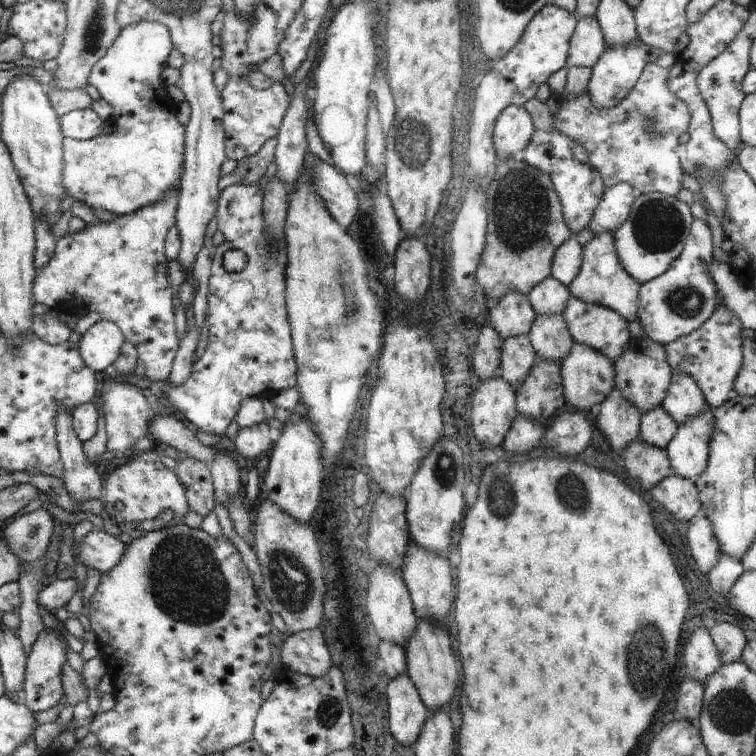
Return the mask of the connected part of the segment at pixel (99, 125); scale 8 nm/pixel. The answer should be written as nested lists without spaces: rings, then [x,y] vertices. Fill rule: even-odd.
[[[91,108],[76,109],[59,117],[62,134],[71,139],[90,140],[103,134],[104,121]]]

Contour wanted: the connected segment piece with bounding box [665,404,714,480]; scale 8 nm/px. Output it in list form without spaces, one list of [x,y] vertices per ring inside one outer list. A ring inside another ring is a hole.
[[[707,404],[701,415],[678,425],[676,436],[665,448],[676,475],[693,480],[706,470],[713,418],[713,408]]]

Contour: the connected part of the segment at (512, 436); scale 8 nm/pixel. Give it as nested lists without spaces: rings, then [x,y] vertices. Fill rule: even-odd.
[[[518,414],[506,433],[502,448],[508,454],[528,454],[530,450],[540,446],[540,438],[544,436],[544,432],[545,426],[538,421]]]

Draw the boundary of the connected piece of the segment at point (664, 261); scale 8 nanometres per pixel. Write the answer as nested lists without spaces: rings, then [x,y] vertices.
[[[660,191],[637,194],[629,218],[613,234],[622,268],[640,284],[664,274],[685,249],[690,227],[694,220],[690,207],[674,195]]]

